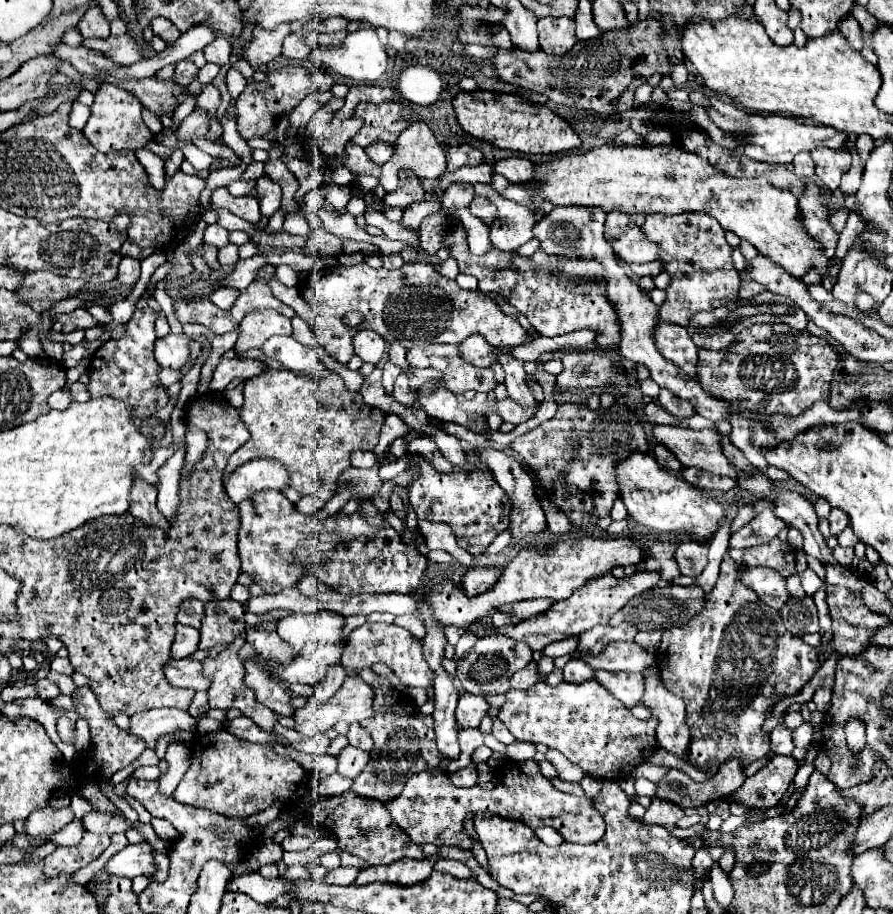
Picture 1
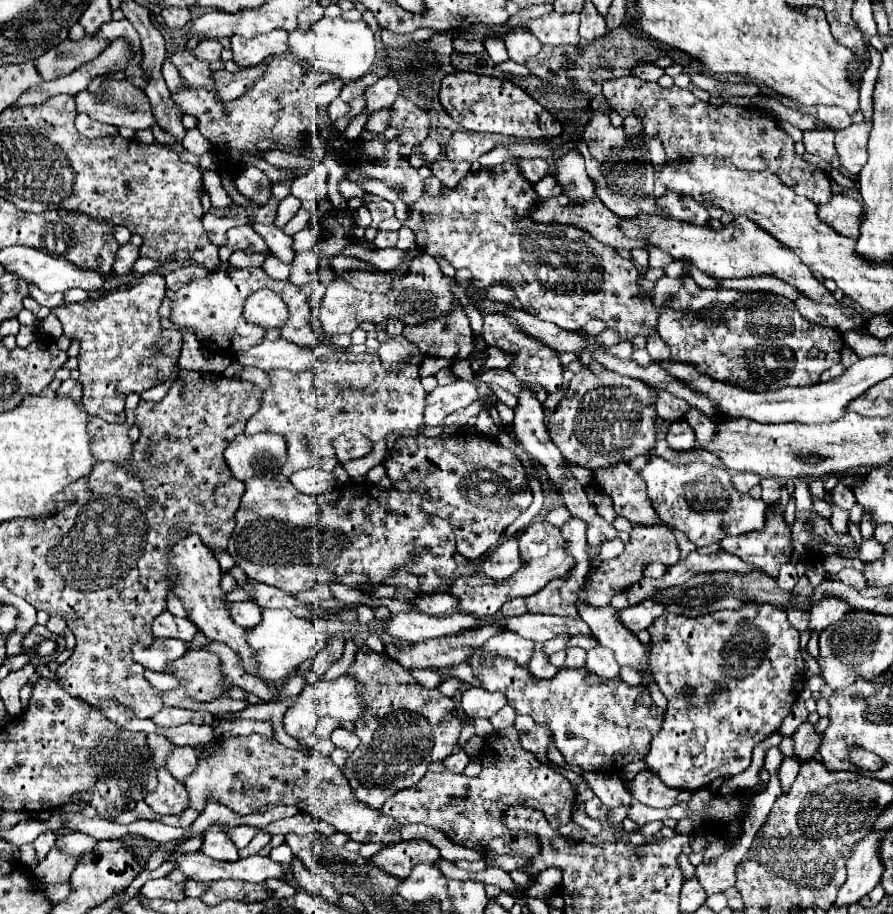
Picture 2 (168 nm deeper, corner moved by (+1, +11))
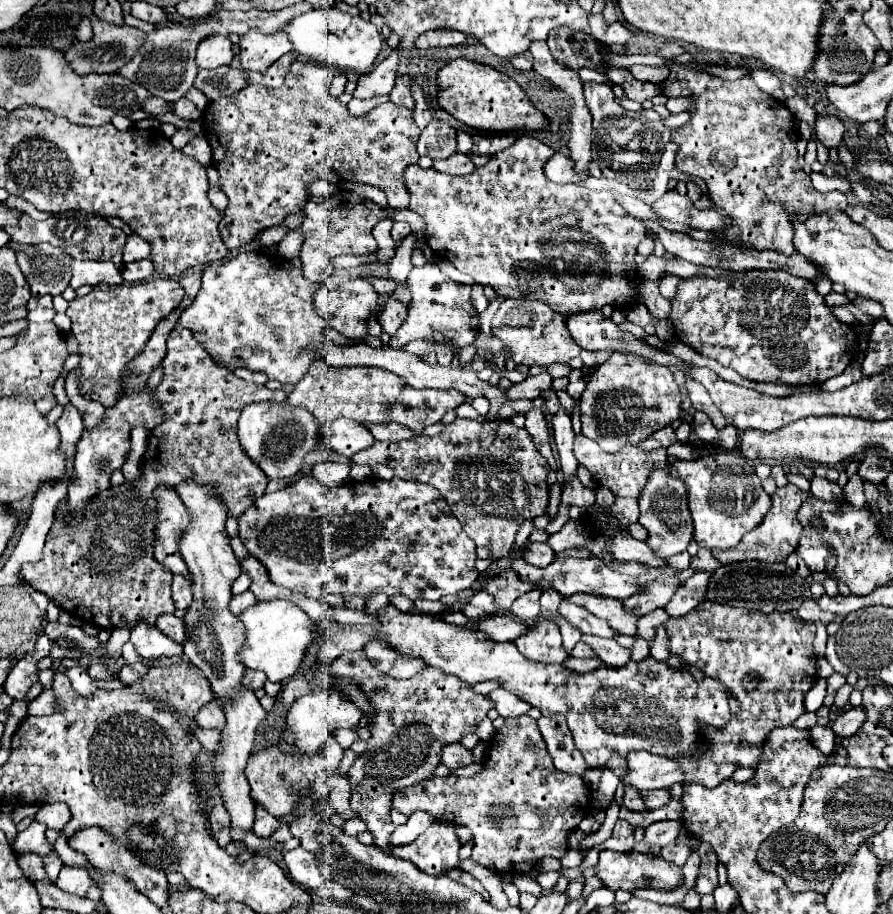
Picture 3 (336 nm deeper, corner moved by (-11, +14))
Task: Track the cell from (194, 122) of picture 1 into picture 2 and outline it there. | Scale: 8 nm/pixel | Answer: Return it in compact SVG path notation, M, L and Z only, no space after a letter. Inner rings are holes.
M258 64L254 68L242 68L238 72L226 72L226 70L218 70L214 72L214 82L216 82L216 94L220 96L220 100L232 100L242 96L248 88L254 86L254 82L264 76L266 72L266 64Z

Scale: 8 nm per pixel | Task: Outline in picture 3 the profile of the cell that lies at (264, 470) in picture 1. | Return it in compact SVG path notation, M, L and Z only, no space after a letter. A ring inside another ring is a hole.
M252 403L246 405L238 419L238 439L244 453L264 471L268 479L292 477L302 469L306 453L314 449L318 437L316 419L306 409L284 407L282 403Z

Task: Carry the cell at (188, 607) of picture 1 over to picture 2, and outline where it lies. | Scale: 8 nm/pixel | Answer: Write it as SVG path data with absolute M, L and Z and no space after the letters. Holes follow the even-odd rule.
M168 592L168 596L166 596L166 600L168 600L168 612L172 612L174 616L188 616L186 614L186 608L182 606L182 602L180 602L180 598L174 594L174 592Z

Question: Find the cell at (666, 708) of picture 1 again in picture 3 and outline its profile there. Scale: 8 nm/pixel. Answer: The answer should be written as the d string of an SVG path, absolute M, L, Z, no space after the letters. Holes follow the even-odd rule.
M588 593L574 595L572 601L578 605L584 605L592 615L606 619L608 625L612 625L612 629L616 629L618 635L630 635L630 637L638 635L638 619L642 615L632 613L630 609L624 609L624 601L596 597L596 595L588 595Z

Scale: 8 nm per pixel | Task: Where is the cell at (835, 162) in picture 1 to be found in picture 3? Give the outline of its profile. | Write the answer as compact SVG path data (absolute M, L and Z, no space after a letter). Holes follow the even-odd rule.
M820 115L816 119L816 137L824 147L828 147L828 149L838 147L842 141L842 135L844 135L844 125L842 125L840 117Z

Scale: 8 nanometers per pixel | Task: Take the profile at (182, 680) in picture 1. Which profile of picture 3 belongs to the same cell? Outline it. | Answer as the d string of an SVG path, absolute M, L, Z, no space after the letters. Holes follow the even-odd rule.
M146 623L136 625L130 631L130 641L136 645L138 653L144 659L160 659L160 657L178 657L182 655L182 645L172 641L170 637L164 637L160 629L150 627Z

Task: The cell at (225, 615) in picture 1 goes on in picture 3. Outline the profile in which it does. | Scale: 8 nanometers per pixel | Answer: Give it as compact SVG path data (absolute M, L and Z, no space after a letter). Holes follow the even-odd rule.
M160 487L154 491L158 499L158 523L156 523L156 549L154 557L160 565L174 575L184 575L190 581L188 569L180 555L180 537L190 525L190 513L184 507L176 491Z

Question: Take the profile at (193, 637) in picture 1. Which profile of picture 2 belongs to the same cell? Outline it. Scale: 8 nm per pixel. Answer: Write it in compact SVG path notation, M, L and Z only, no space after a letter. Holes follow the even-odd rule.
M162 612L152 624L152 634L156 638L176 638L182 642L190 642L196 632L198 628L188 618L178 618L170 612Z

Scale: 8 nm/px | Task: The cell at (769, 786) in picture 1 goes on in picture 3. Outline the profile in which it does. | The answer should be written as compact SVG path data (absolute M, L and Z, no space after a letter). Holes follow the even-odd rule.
M856 707L856 709L846 711L838 719L832 719L828 723L828 727L834 731L836 737L844 739L844 737L852 737L862 723L864 723L864 711L862 711L862 707Z

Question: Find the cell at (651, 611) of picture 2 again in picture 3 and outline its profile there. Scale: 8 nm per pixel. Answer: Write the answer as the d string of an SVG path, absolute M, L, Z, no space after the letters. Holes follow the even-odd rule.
M698 571L694 577L690 577L674 593L674 597L664 605L664 611L668 613L670 619L686 615L688 611L692 611L704 599L704 593L706 593L706 587L708 587L708 577L710 577L710 573Z

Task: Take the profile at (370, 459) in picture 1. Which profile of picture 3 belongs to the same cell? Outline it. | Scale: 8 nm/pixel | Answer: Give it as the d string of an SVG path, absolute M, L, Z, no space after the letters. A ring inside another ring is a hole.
M344 417L330 421L324 427L320 439L326 445L332 445L332 449L338 455L344 455L344 457L352 457L354 453L358 453L362 449L368 449L376 441L374 435L364 425L352 423Z

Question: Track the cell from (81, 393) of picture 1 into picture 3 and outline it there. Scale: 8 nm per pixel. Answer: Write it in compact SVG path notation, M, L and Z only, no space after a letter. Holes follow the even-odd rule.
M68 403L64 407L64 413L62 413L62 417L58 419L56 425L58 425L60 437L62 437L62 451L68 457L66 479L70 479L72 477L72 461L74 461L74 453L76 453L76 441L80 439L80 435L84 431L84 423L82 423L80 411L72 403Z

